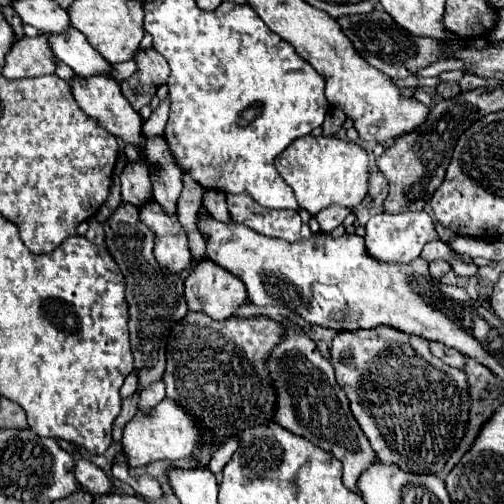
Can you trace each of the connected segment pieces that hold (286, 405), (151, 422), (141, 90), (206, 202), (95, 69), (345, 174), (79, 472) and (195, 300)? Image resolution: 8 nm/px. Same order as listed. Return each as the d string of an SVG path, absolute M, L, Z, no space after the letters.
M285 324L285 328L287 336L271 352L267 362L279 394L275 422L293 434L311 440L315 446L333 452L343 462L343 484L355 492L355 480L363 474L363 468L377 462L375 450L353 418L349 400L335 382L333 366L321 356L315 342L309 340L307 334L297 330L293 324Z
M163 400L151 416L145 416L141 412L135 414L135 418L125 426L123 432L123 452L127 456L127 466L129 468L137 468L137 466L147 466L151 462L157 460L181 460L181 458L189 458L195 454L199 442L203 438L209 438L213 434L209 434L207 430L203 430L197 420L187 414L183 408L179 408L175 402L171 400Z
M139 48L133 60L137 62L137 72L131 78L121 80L119 86L129 104L135 110L141 110L145 104L151 102L157 88L161 84L167 84L171 70L167 60L155 48Z
M205 190L202 196L202 204L218 221L233 221L226 204L226 194L216 190Z
M71 28L71 32L67 32L67 36L51 36L51 32L47 34L47 42L53 48L53 54L63 60L67 66L73 68L75 74L87 78L93 74L105 74L109 76L111 64L107 60L103 60L103 56L93 50L85 36Z
M303 136L293 140L277 158L275 168L281 178L295 190L297 202L311 214L321 212L327 206L339 204L345 208L355 208L367 194L367 154L361 146L353 142L339 140L335 136Z
M77 460L75 464L75 480L91 494L99 496L99 494L107 494L111 492L113 484L111 480L105 476L105 472L101 468L97 468L93 462L87 460Z
M201 260L185 280L185 298L187 298L189 310L203 310L213 320L225 320L235 316L239 306L247 302L247 290L245 290L245 284L225 268L219 268L211 260Z

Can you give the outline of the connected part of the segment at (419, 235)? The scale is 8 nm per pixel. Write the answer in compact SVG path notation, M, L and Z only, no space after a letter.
M421 210L421 212L401 212L401 214L377 214L367 222L365 232L365 246L367 252L381 262L411 262L415 260L423 246L431 240L437 240L437 230L433 218Z

